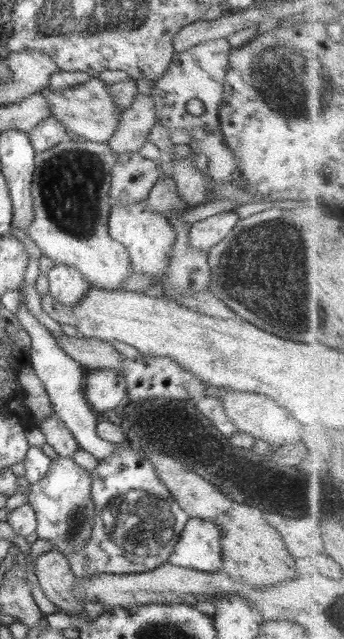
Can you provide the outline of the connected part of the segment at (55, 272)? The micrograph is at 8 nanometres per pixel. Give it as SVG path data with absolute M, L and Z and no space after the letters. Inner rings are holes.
M57 264L48 270L49 294L64 305L77 304L92 284L75 268Z

